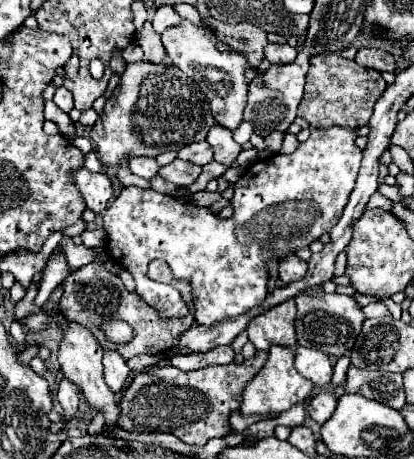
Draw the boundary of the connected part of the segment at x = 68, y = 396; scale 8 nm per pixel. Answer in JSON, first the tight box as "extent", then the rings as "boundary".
{"extent":[49,378,81,432],"boundary":[[[63,378],[63,382],[59,384],[57,400],[59,400],[61,408],[63,408],[63,416],[61,416],[61,422],[49,426],[49,432],[61,432],[61,430],[65,430],[67,422],[77,416],[79,402],[81,402],[81,398],[79,398],[79,388],[75,388],[75,384],[71,384],[67,378]]]}

